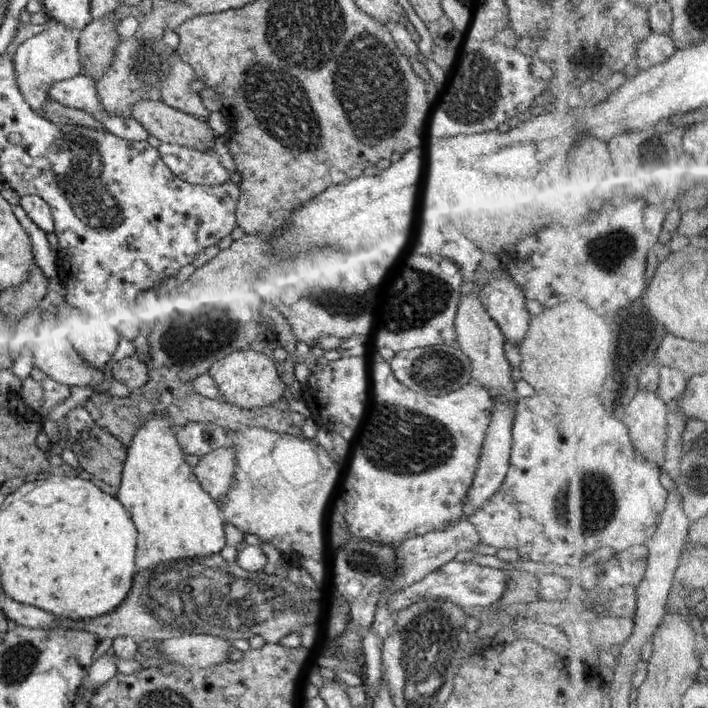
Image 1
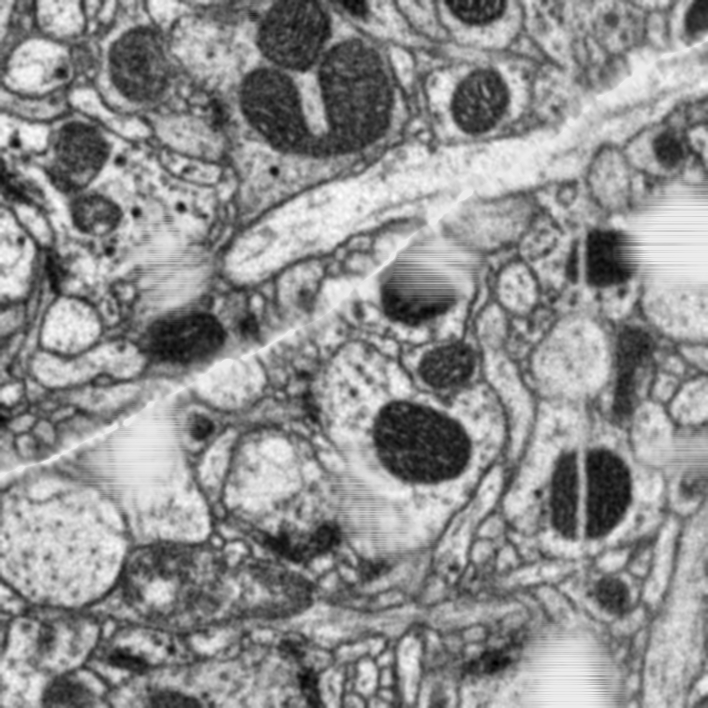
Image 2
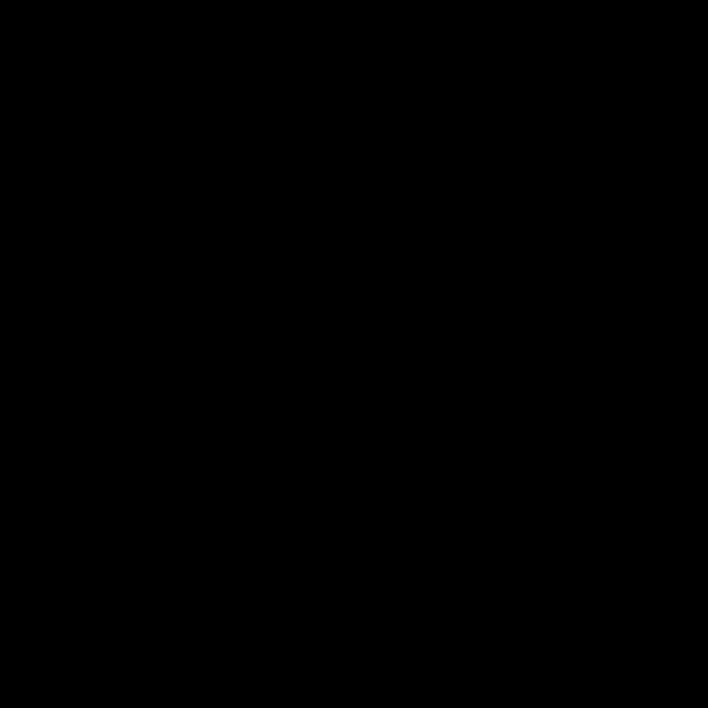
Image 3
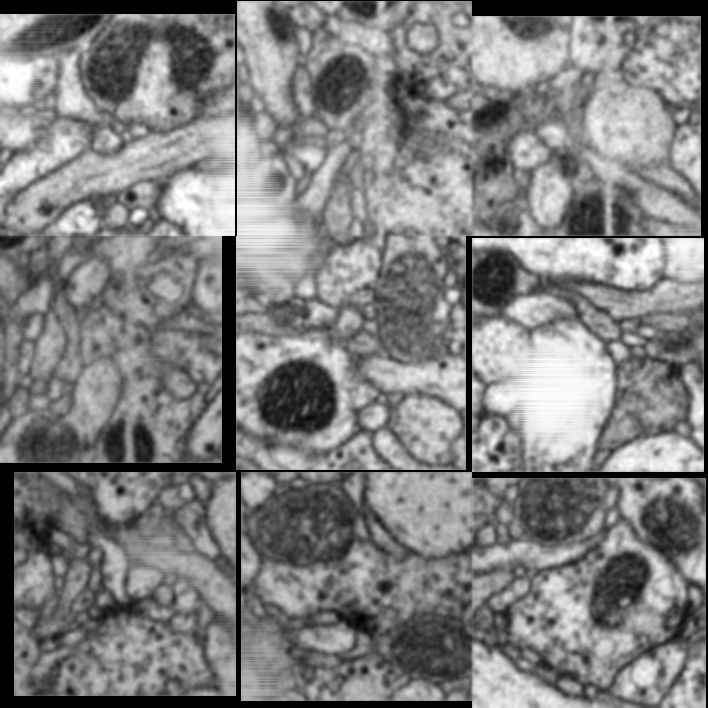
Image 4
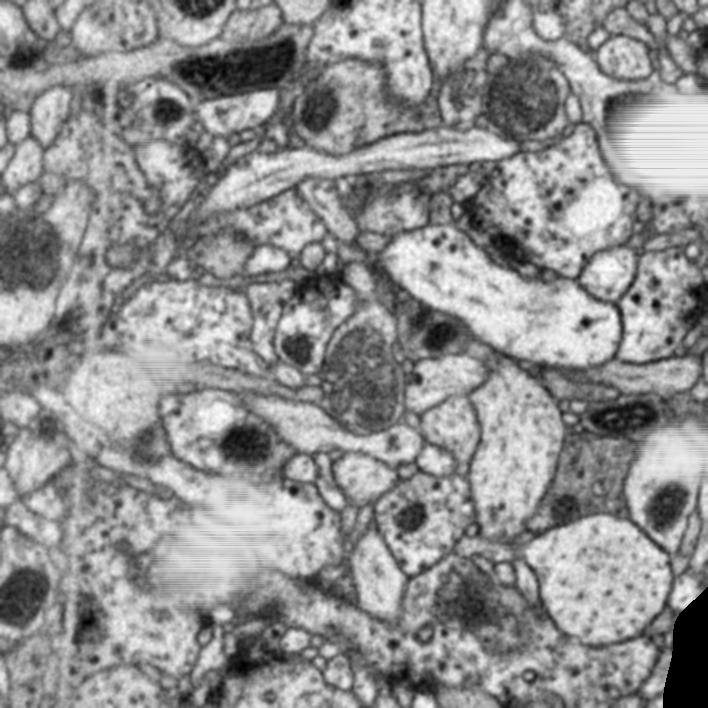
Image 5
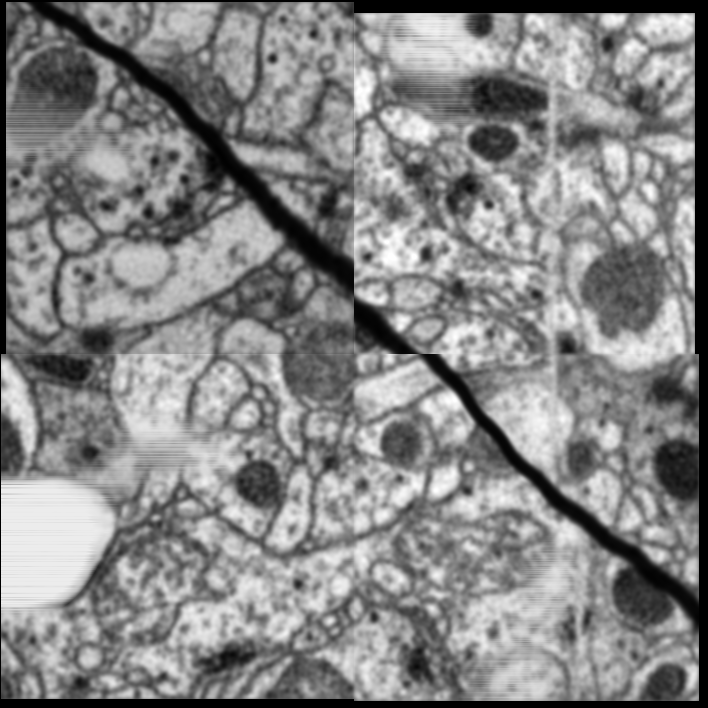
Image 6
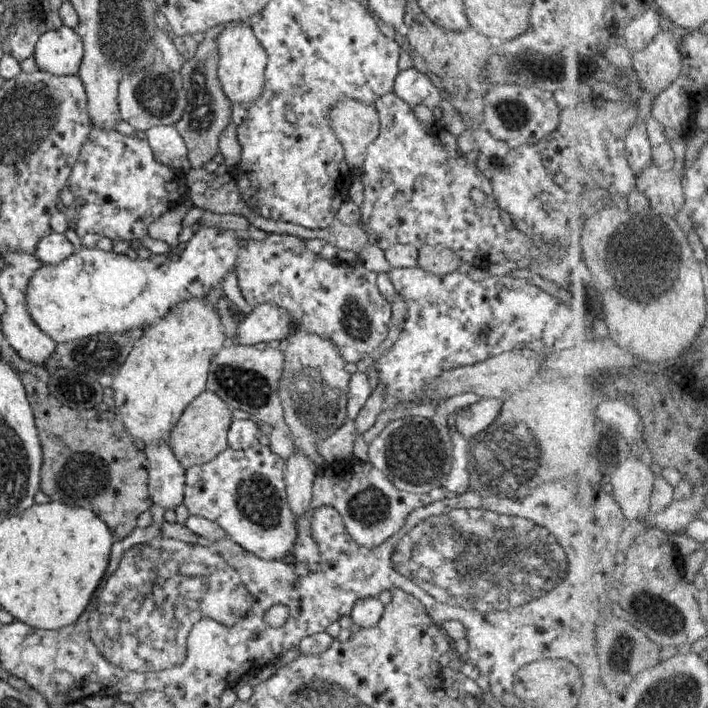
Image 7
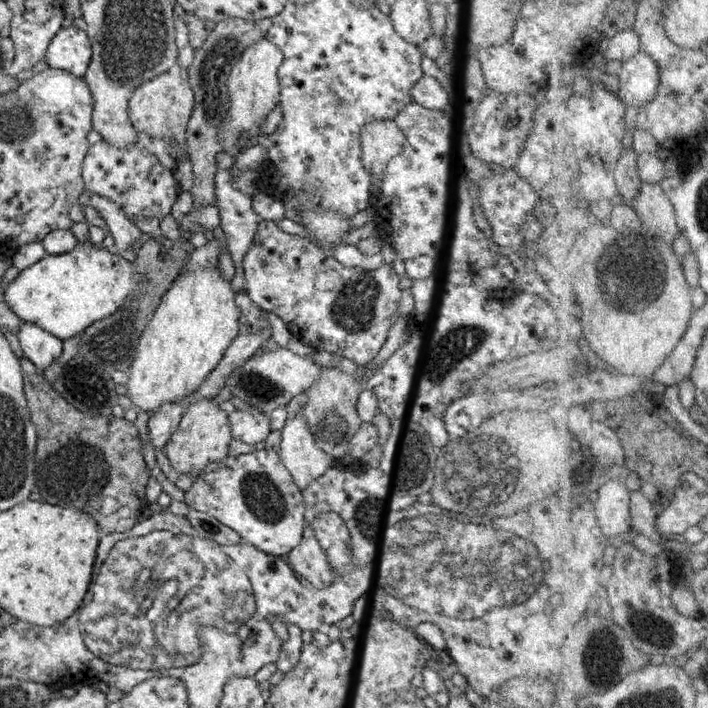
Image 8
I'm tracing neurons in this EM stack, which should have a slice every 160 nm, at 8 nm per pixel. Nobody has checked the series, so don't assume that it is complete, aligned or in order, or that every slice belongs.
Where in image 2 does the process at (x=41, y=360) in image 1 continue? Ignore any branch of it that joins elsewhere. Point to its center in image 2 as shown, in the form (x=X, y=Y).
(x=122, y=359)

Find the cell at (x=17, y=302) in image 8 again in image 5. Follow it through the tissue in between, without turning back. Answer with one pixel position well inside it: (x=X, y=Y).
(x=555, y=325)

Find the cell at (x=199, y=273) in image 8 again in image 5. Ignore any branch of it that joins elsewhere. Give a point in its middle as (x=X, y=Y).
(x=514, y=462)

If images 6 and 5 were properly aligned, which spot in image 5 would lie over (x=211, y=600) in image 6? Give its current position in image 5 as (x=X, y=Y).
(x=440, y=633)

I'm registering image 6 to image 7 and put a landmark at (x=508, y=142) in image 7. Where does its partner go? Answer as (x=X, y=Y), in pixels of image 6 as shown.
(x=485, y=174)

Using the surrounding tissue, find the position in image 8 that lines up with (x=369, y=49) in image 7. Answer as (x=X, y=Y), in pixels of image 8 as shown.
(x=390, y=55)

